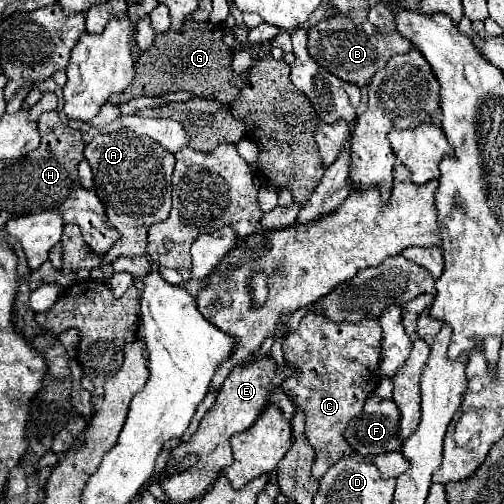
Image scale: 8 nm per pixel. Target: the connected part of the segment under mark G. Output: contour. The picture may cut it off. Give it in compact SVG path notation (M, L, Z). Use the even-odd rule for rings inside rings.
M191 18L185 20L181 32L167 30L157 34L153 46L139 54L135 64L135 80L129 90L111 96L111 104L123 104L139 96L159 96L167 92L179 92L183 88L191 88L191 94L211 94L222 104L230 105L235 100L243 86L243 80L237 84L231 82L231 58L235 54L233 48L227 48L223 42L223 26L213 22L193 22Z

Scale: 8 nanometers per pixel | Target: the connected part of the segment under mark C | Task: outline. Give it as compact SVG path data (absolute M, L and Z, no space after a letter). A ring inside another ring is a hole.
M309 312L303 316L299 328L283 340L285 362L291 366L293 374L289 378L285 378L281 388L291 398L295 408L301 408L305 414L305 436L315 450L315 462L311 468L313 478L321 480L323 474L327 472L327 468L333 466L333 462L337 462L353 452L351 446L345 442L343 434L345 434L347 422L353 416L361 414L365 398L377 388L377 384L381 380L379 352L381 352L381 326L377 320L363 320L359 324L349 324L349 322L337 324L337 322L325 320L319 314Z

